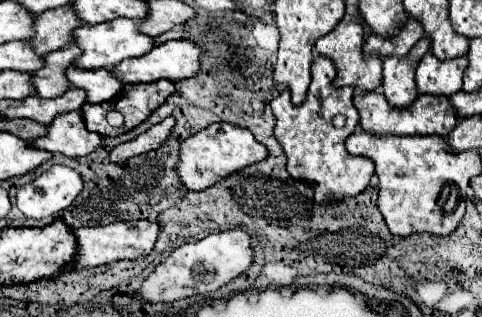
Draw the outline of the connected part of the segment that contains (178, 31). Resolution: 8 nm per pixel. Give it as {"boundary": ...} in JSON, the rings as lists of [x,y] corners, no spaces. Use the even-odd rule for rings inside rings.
{"boundary":[[[184,26],[176,27],[176,29],[172,29],[172,31],[166,31],[166,33],[158,35],[158,37],[154,37],[154,45],[158,46],[160,43],[168,41],[168,39],[185,39],[186,37]]]}

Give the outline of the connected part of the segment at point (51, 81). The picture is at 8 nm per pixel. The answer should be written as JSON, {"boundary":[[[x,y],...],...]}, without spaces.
{"boundary":[[[76,45],[50,51],[44,55],[44,65],[36,73],[32,73],[32,85],[36,89],[38,97],[58,97],[68,89],[66,81],[66,67],[72,65],[72,61],[80,55],[80,49]]]}

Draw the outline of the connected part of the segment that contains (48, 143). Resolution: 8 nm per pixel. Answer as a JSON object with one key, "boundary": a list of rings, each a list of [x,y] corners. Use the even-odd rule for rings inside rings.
{"boundary":[[[70,111],[56,115],[56,119],[48,125],[48,133],[34,139],[30,145],[52,153],[64,153],[68,157],[82,157],[92,153],[100,145],[100,139],[102,137],[98,133],[90,133],[84,127],[78,111]]]}

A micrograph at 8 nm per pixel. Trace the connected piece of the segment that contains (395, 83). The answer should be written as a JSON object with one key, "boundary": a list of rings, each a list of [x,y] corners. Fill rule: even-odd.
{"boundary":[[[420,39],[412,51],[404,57],[386,57],[384,59],[384,97],[392,107],[404,109],[408,107],[416,97],[416,83],[414,83],[414,69],[418,67],[418,61],[424,53],[430,49],[430,39]]]}

